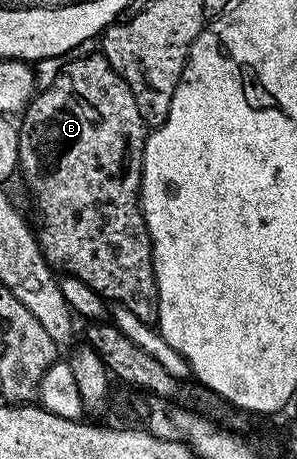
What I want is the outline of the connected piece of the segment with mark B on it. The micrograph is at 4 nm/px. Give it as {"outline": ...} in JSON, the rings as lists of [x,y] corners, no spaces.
{"outline":[[[82,54],[74,61],[68,61],[67,65],[59,71],[57,76],[45,85],[46,88],[37,93],[26,105],[21,113],[18,124],[18,167],[20,176],[26,179],[26,188],[38,207],[38,216],[42,219],[42,229],[37,229],[38,245],[42,247],[42,253],[50,267],[61,270],[65,275],[80,278],[92,290],[96,290],[103,301],[123,304],[136,314],[145,324],[154,326],[158,323],[158,280],[154,276],[154,245],[150,242],[150,235],[146,229],[146,223],[142,217],[142,205],[140,193],[142,191],[142,155],[148,129],[144,118],[140,118],[140,110],[136,107],[136,98],[132,98],[132,90],[128,82],[116,69],[106,61],[101,54]]]}

